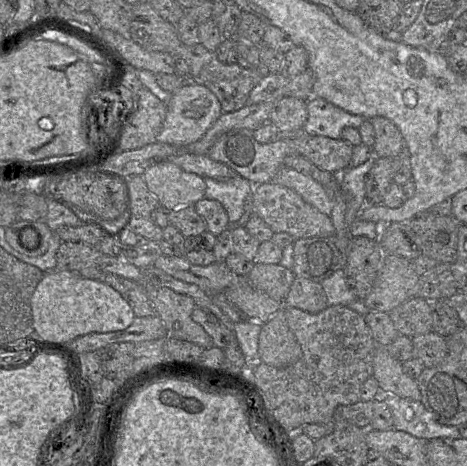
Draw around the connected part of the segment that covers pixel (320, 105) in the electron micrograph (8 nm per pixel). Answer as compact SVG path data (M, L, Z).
M317 96L307 100L307 112L305 133L331 139L340 139L345 127L358 129L366 119L363 116L348 113Z

